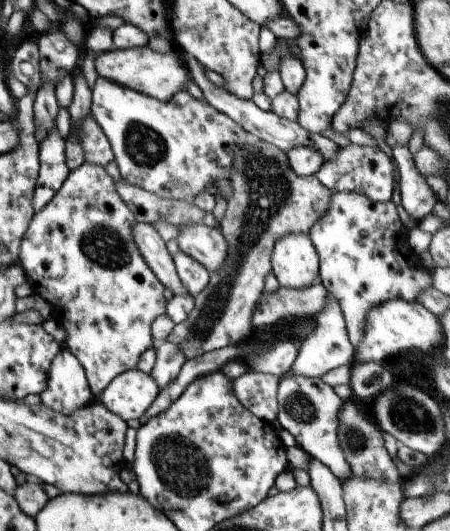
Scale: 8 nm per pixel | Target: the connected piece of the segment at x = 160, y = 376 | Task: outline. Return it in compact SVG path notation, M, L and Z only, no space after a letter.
M167 341L156 349L156 363L152 369L152 379L156 381L158 389L162 390L180 373L181 367L186 363L184 351L180 351L180 347L172 341Z

